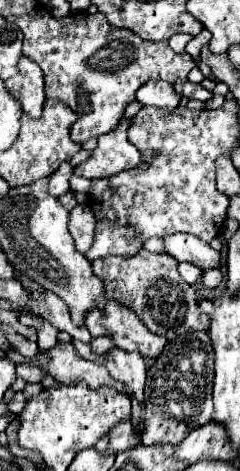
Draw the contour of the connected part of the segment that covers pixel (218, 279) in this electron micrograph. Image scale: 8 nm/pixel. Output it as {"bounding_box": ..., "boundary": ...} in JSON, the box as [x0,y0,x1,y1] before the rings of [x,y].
{"bounding_box":[202,269,222,289],"boundary":[[[210,269],[210,271],[204,271],[202,273],[202,283],[204,283],[204,287],[208,287],[208,289],[214,289],[214,287],[218,287],[220,283],[222,283],[222,273],[220,271],[216,271],[216,269]]]}

